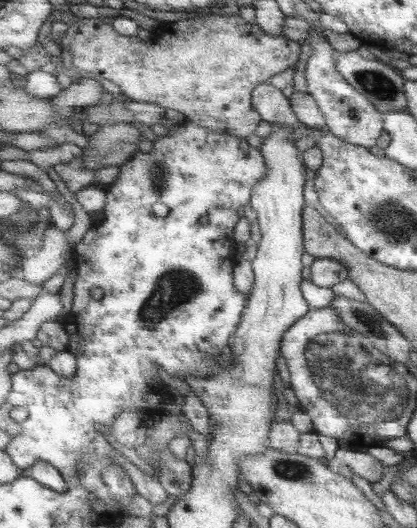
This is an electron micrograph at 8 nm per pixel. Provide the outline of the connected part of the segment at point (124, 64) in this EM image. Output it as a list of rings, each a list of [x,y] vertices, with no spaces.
[[[196,16],[189,20],[180,20],[168,24],[166,32],[160,41],[140,40],[138,36],[123,36],[114,28],[113,24],[102,22],[102,18],[73,18],[69,22],[68,33],[60,39],[61,50],[69,52],[75,68],[111,80],[116,84],[128,100],[158,104],[184,114],[185,120],[198,123],[214,131],[246,138],[258,128],[263,120],[260,111],[254,107],[253,93],[263,83],[292,69],[300,60],[302,43],[294,39],[267,34],[256,22],[248,24],[242,16]]]

